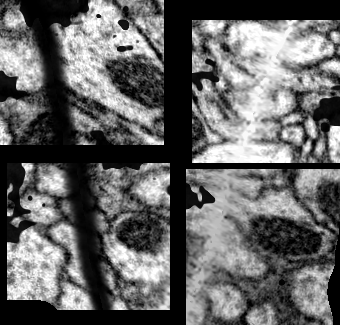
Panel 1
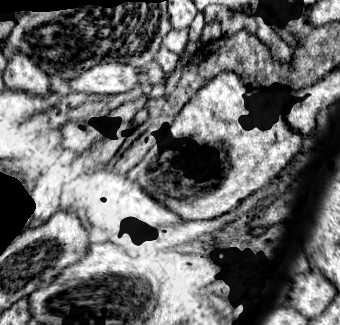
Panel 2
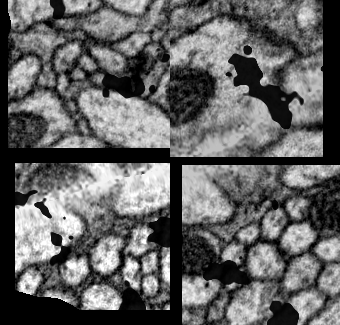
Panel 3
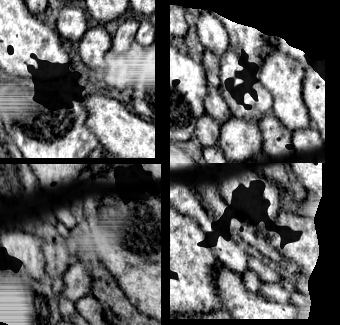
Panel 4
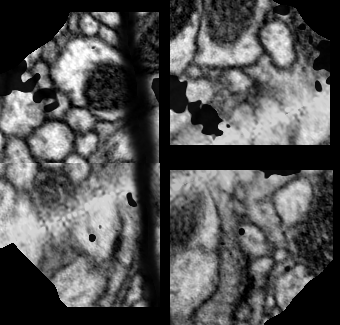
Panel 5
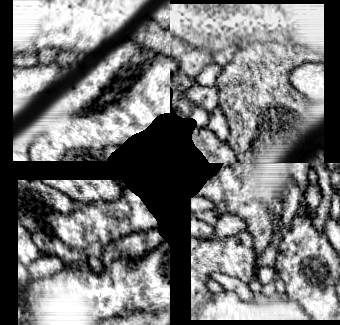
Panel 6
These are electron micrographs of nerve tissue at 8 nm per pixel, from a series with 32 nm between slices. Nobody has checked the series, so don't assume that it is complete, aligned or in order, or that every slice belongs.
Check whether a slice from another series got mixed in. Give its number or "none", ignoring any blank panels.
6

